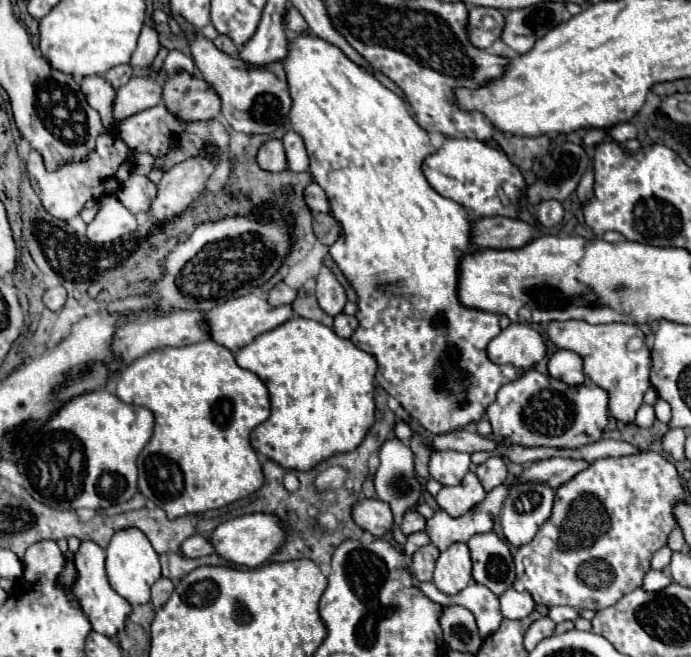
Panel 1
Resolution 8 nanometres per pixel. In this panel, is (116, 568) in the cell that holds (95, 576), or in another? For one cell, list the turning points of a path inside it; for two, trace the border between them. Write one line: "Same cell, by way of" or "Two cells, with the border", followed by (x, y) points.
Two cells, with the border (105, 548), (105, 570), (110, 585), (118, 595), (127, 599), (133, 606)

